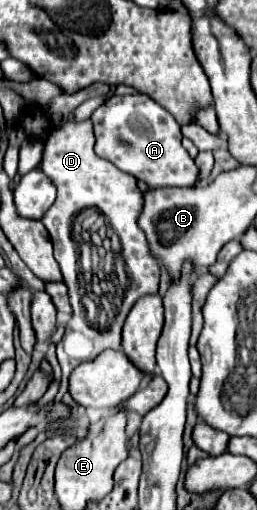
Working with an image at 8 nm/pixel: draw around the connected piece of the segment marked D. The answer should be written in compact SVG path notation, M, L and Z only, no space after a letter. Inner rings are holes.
M66 121L62 125L52 127L50 133L48 133L48 139L46 139L42 169L44 169L44 173L48 173L48 177L52 177L54 185L58 189L58 197L56 197L54 205L44 213L42 223L48 229L50 239L54 243L54 257L60 265L62 279L68 287L70 303L72 303L72 309L74 309L72 319L68 321L68 327L66 327L66 335L56 345L58 361L60 361L60 367L62 367L62 387L60 387L60 395L62 395L62 393L66 393L66 381L68 381L72 369L76 369L84 361L92 361L94 357L98 357L106 349L114 349L114 351L122 349L122 325L126 321L128 311L132 309L132 305L140 297L150 295L150 293L158 293L160 263L150 253L146 235L138 227L138 217L140 217L142 207L144 207L144 193L138 189L138 181L132 175L120 173L120 169L116 169L110 161L106 161L106 159L102 159L94 153L94 137L92 137L92 123L90 121L80 121L80 123ZM92 207L108 223L108 235L110 235L102 241L102 249L96 245L96 251L92 251L92 255L100 257L100 261L98 261L100 269L98 271L94 269L94 265L90 265L88 269L82 267L82 249L80 249L80 243L74 237L74 219L84 209L92 209Z

